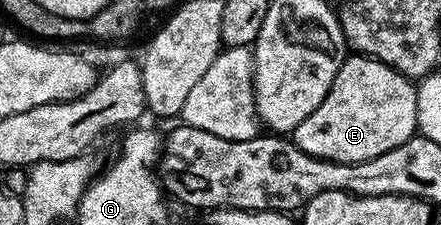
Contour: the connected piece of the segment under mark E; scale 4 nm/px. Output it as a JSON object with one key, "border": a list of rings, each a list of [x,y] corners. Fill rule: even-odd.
{"border":[[[350,54],[343,61],[339,73],[335,73],[335,81],[323,97],[323,105],[307,117],[307,121],[299,124],[291,133],[293,144],[303,153],[316,159],[326,159],[336,163],[362,163],[371,161],[418,134],[417,129],[417,88],[414,80],[403,73],[391,69],[383,61],[372,59],[370,55]]]}

